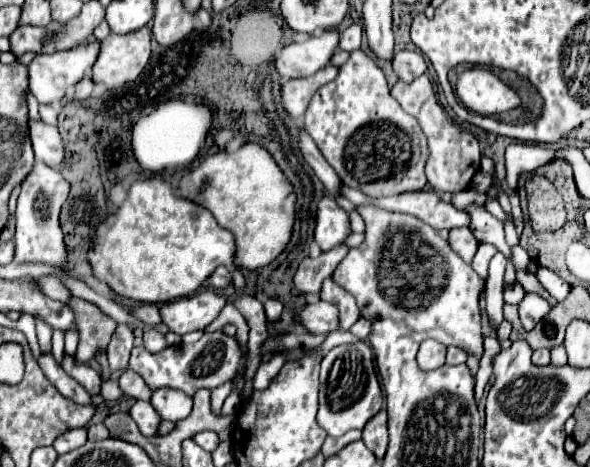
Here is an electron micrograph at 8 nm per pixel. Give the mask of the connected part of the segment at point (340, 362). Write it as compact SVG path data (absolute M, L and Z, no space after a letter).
M367 342L337 346L327 352L321 362L319 414L317 422L329 436L343 436L351 428L363 430L371 414L383 408L383 392L375 374L373 350Z

